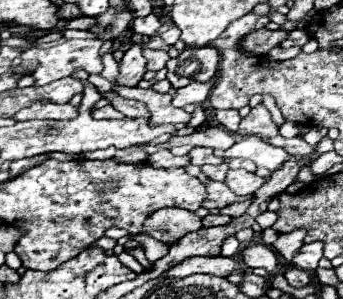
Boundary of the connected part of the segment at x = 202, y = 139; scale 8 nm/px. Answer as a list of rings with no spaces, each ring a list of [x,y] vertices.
[[[210,126],[206,130],[196,130],[188,136],[172,136],[170,146],[180,146],[180,144],[190,144],[190,146],[206,146],[206,148],[220,148],[226,150],[236,142],[236,138],[224,130],[222,126]]]

